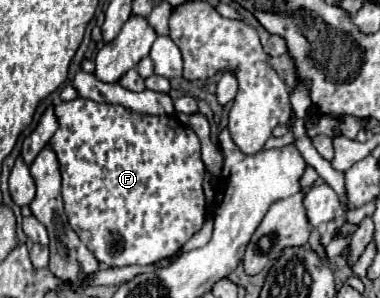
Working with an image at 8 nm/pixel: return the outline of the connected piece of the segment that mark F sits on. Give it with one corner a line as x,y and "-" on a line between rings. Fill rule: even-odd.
76,98
56,104
58,130
50,146
54,148
62,172
64,210
72,230
96,256
100,264
146,266
172,256
188,242
206,220
202,180
206,168
200,158
200,140
176,116
142,116
122,106

